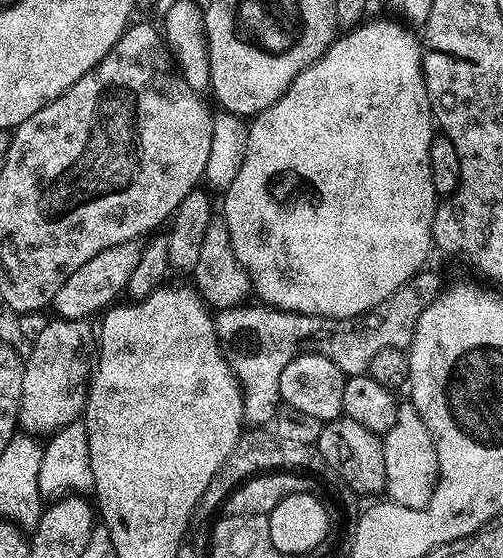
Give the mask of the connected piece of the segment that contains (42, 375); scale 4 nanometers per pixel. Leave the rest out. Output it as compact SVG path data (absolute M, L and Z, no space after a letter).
M64 319L50 320L49 325L40 332L28 346L29 357L24 358L23 391L21 406L17 412L20 428L26 434L52 435L58 433L67 423L78 420L82 416L85 399L89 396L89 379L95 368L95 329L89 326L88 320L66 321Z

